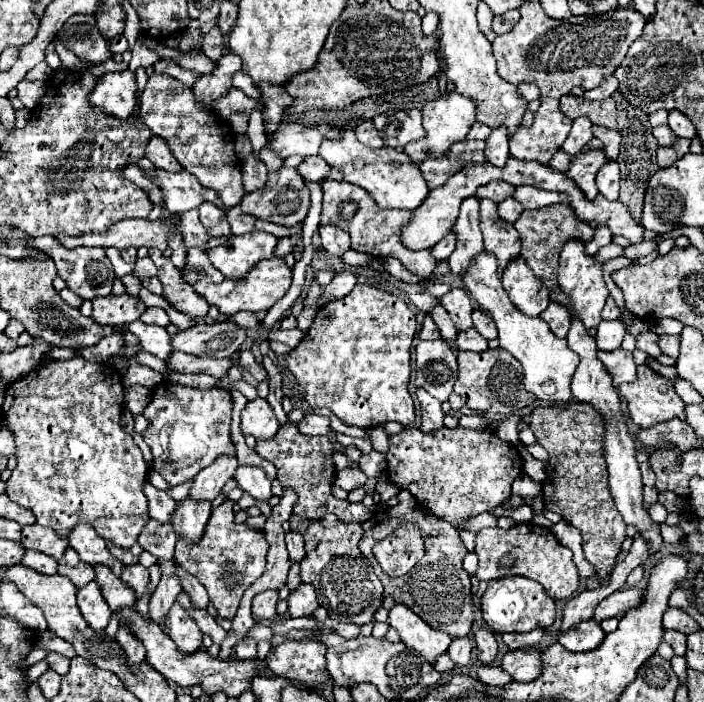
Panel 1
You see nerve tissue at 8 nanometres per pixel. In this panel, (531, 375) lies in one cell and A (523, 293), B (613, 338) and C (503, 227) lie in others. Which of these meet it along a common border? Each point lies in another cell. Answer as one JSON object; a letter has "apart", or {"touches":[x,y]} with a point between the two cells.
{"A":{"touches":[512,302]},"B":"apart","C":{"touches":[495,259]}}

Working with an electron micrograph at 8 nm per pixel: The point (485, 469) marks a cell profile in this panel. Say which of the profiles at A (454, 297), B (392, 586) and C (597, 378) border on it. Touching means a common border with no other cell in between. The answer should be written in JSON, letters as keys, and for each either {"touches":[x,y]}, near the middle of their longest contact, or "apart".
{"A":"apart","B":{"touches":[443,519]},"C":"apart"}

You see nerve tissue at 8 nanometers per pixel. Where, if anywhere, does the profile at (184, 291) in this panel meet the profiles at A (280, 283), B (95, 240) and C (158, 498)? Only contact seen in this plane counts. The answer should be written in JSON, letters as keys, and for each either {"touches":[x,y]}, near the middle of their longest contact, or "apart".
{"A":{"touches":[193,288]},"B":{"touches":[156,248]},"C":"apart"}

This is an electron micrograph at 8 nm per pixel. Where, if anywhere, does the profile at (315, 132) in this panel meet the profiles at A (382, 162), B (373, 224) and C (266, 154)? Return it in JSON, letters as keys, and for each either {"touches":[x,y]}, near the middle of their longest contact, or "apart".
{"A":{"touches":[329,139]},"B":"apart","C":{"touches":[275,152]}}

